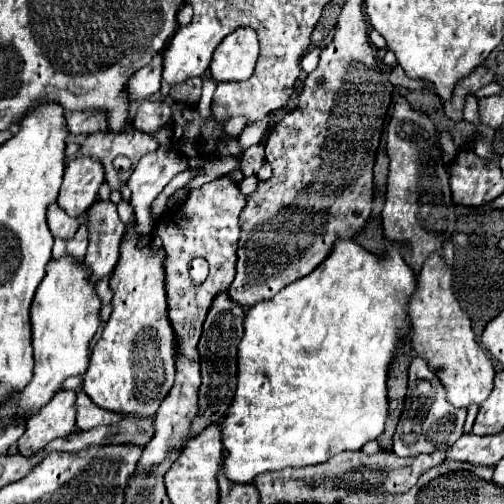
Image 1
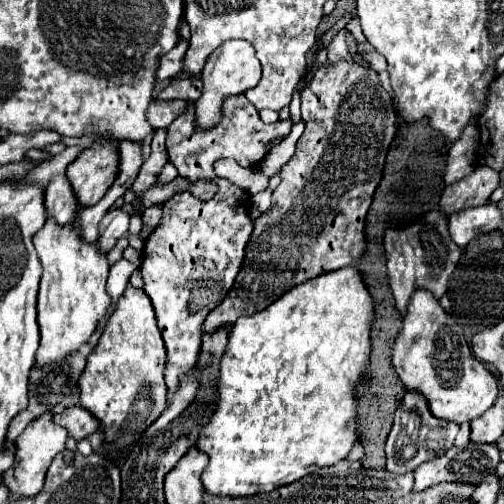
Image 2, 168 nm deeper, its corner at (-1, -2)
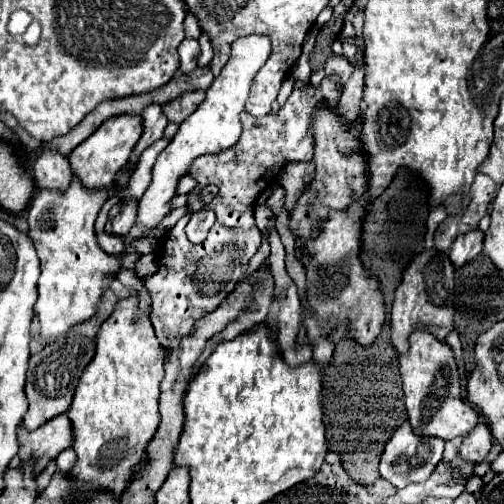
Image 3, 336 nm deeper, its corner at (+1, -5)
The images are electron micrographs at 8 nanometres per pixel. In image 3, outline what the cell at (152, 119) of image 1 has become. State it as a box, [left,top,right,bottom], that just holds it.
[163,91,205,123]

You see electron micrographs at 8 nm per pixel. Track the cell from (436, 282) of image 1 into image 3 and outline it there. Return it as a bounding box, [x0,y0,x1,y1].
[397,329,479,441]

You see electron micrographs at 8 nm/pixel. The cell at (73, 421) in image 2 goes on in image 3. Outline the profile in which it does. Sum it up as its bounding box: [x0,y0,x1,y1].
[17,415,73,473]

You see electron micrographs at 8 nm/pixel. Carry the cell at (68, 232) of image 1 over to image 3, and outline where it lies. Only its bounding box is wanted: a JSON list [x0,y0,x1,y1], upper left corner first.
[31,149,73,191]

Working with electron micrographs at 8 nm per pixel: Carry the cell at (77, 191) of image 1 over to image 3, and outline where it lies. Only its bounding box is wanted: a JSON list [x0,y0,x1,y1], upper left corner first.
[69,115,143,189]

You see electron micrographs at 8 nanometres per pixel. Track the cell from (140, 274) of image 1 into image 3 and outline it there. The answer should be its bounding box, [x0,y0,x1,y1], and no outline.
[67,297,165,495]

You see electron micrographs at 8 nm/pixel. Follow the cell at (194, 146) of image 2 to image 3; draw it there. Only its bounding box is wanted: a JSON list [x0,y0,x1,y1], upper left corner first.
[143,77,339,351]

